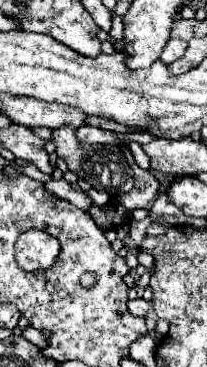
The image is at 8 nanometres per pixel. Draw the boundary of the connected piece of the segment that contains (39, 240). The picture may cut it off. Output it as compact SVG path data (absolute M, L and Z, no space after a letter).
M28 229L16 241L16 263L24 271L44 271L60 255L60 241L46 231Z

